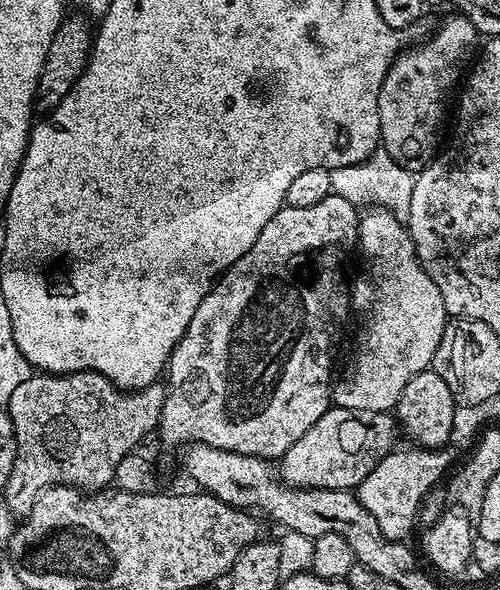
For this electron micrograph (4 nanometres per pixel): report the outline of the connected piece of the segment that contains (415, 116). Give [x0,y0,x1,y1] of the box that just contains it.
[377,16,477,171]

